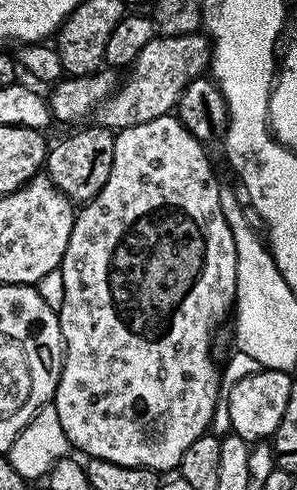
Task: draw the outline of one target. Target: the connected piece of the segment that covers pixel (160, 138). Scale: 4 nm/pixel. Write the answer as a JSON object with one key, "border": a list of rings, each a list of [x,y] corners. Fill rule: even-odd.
{"border":[[[173,114],[164,117],[156,117],[156,121],[144,121],[144,125],[132,125],[132,129],[124,129],[115,134],[115,157],[112,158],[111,176],[108,177],[107,183],[100,189],[99,193],[93,200],[87,202],[85,206],[77,212],[74,228],[72,229],[72,237],[68,237],[68,249],[64,249],[64,257],[62,258],[61,270],[64,279],[64,301],[63,307],[58,312],[58,320],[60,321],[60,329],[62,330],[62,345],[64,354],[62,357],[62,372],[60,373],[60,381],[56,385],[56,393],[52,400],[52,414],[58,420],[60,429],[68,437],[71,448],[75,452],[83,451],[83,456],[92,459],[103,459],[104,461],[112,461],[116,465],[128,465],[129,467],[147,467],[159,473],[167,473],[173,469],[181,468],[182,458],[188,450],[188,445],[192,445],[192,441],[196,441],[196,437],[207,434],[211,430],[210,422],[214,419],[214,410],[219,410],[220,395],[218,399],[218,367],[214,364],[214,359],[210,356],[210,334],[214,331],[214,323],[218,323],[226,314],[231,314],[232,308],[235,306],[235,295],[237,293],[236,285],[236,246],[232,239],[232,232],[228,229],[228,223],[224,219],[224,214],[220,211],[220,179],[214,176],[214,167],[210,164],[210,159],[206,156],[207,148],[197,139],[192,137],[192,133],[188,133],[188,129]]]}

